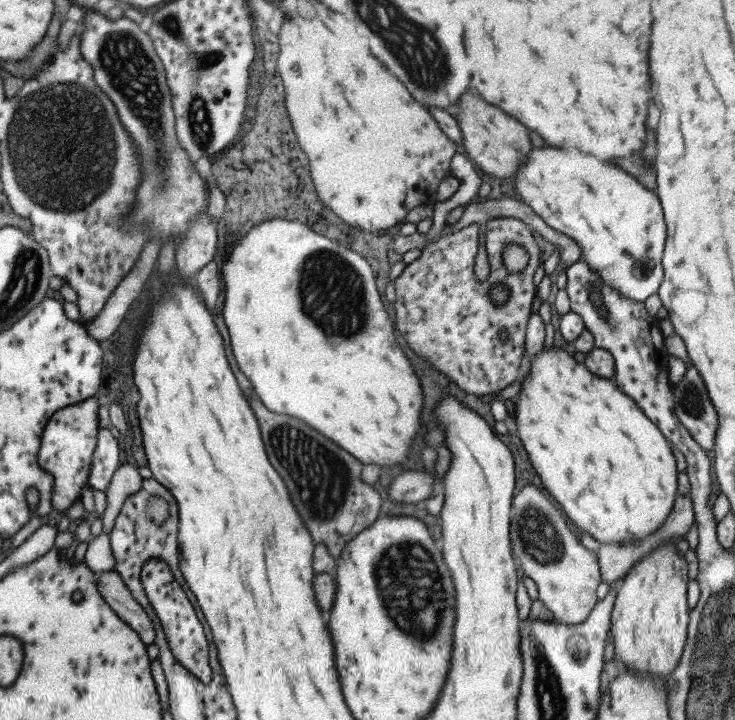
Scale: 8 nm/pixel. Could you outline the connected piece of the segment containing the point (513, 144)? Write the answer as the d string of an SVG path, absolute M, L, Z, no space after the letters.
M466 92L458 100L457 115L466 155L483 174L496 176L498 179L512 178L524 164L523 160L534 147L528 137L528 128L507 112L490 105L479 94Z

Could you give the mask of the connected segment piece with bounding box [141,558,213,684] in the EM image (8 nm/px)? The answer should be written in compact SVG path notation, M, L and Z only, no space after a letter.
M159 558L147 560L142 566L141 585L160 619L166 641L168 641L174 658L204 684L208 684L213 676L209 661L209 645L206 635L204 635L204 629L202 629L202 623L198 620L187 594L182 590L181 585L176 581L164 560Z

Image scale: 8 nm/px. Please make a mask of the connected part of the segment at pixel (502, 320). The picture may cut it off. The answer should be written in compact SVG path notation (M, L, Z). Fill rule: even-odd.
M491 218L484 224L470 223L456 232L442 235L421 249L420 256L407 264L404 272L395 278L396 301L393 303L396 332L409 353L424 357L434 368L454 380L462 390L476 395L497 393L521 378L520 361L524 356L525 334L528 321L533 315L532 300L537 292L532 278L541 264L541 248L534 238L533 230L517 218ZM511 242L525 248L529 256L528 264L515 273L505 267L503 259L505 246ZM480 248L486 250L490 266L487 278L482 281L477 280L474 273L474 262ZM499 282L510 289L510 296L504 304L495 304L489 298L489 290ZM502 330L507 332L507 339L500 337Z

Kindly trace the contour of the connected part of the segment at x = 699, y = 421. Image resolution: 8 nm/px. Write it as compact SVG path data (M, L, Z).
M696 367L687 368L673 389L675 413L692 438L705 450L713 448L718 415L710 400L707 386Z

